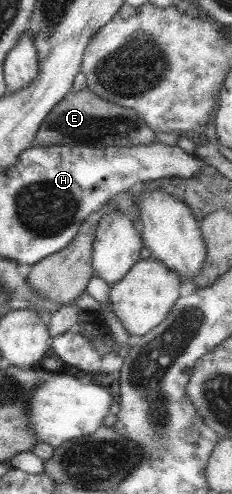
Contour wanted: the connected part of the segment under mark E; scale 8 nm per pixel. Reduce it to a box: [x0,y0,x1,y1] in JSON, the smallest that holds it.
[34,88,154,147]

